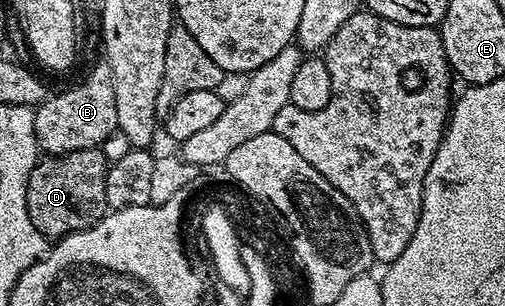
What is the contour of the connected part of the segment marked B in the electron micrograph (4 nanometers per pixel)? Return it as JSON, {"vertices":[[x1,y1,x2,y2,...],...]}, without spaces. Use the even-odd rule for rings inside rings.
{"vertices":[[108,71,93,72,82,84,57,92,36,105,33,114,33,133,37,147,51,156,71,154,75,150,96,148,108,135,117,130,115,114,115,86]]}

